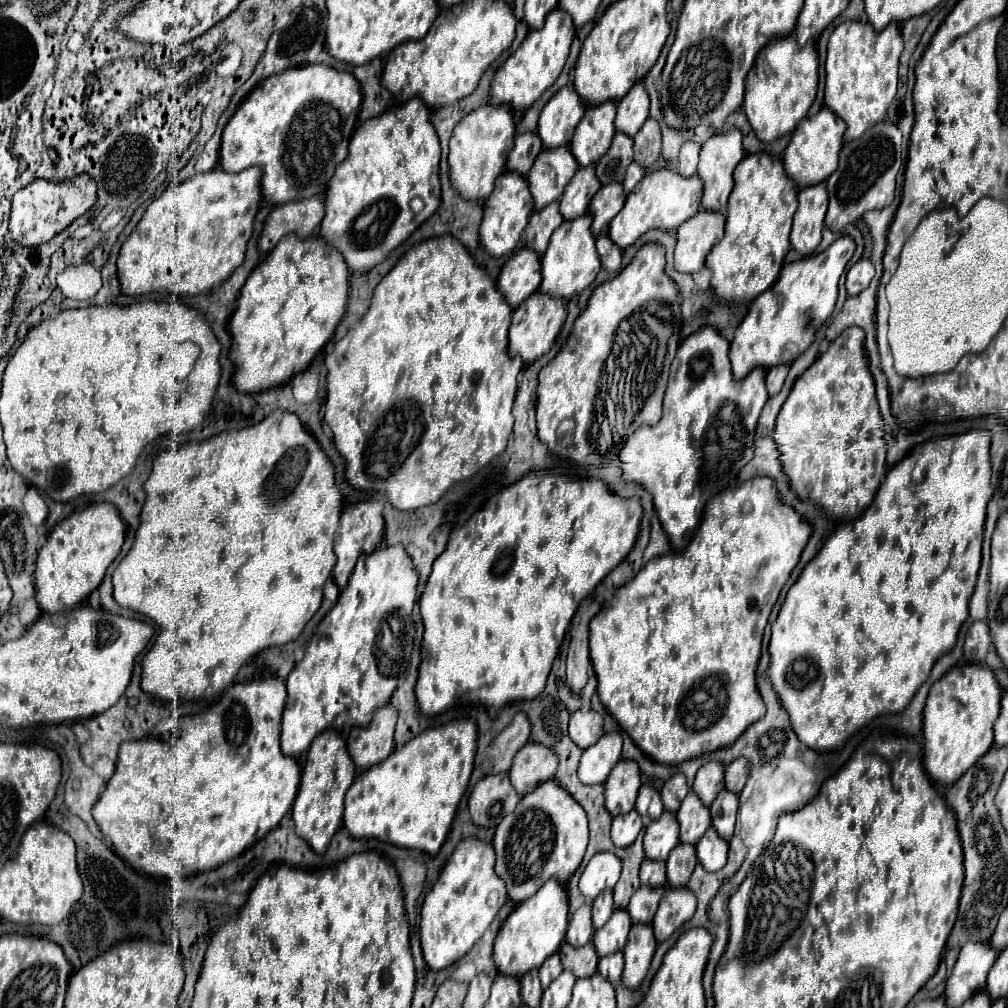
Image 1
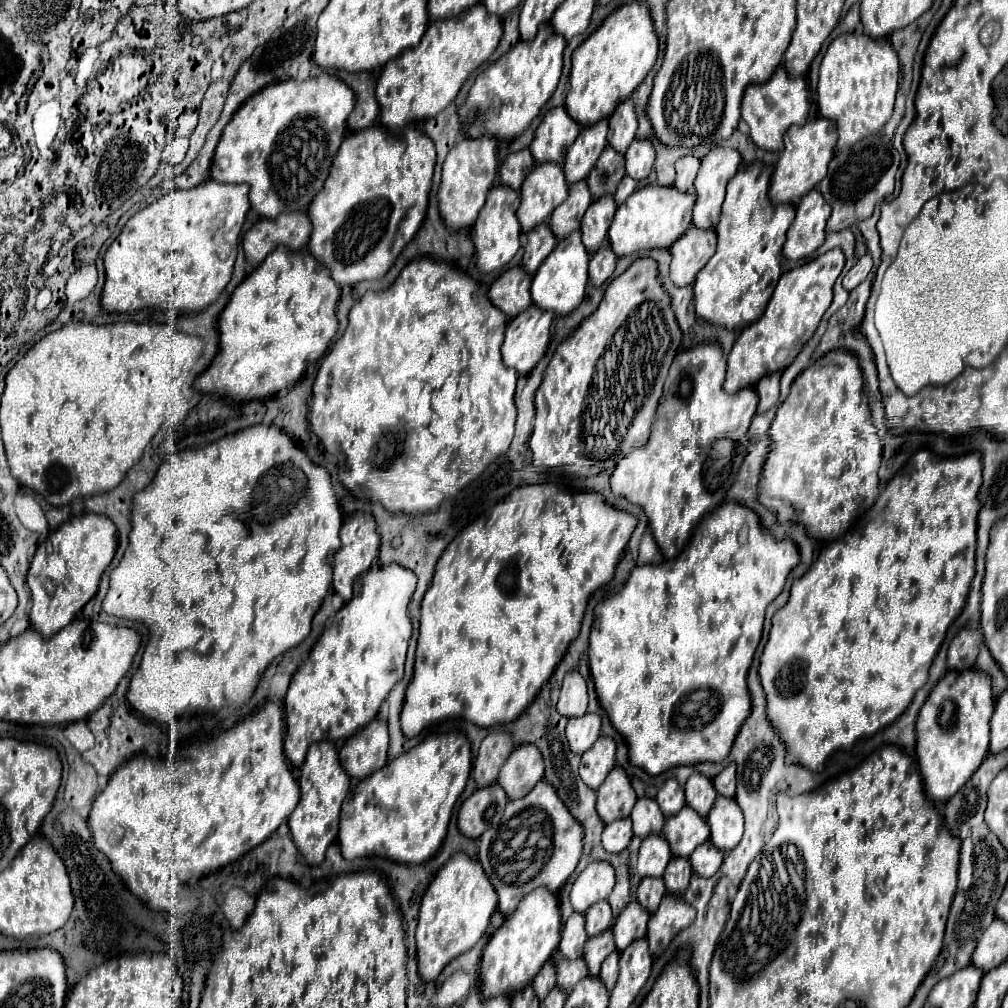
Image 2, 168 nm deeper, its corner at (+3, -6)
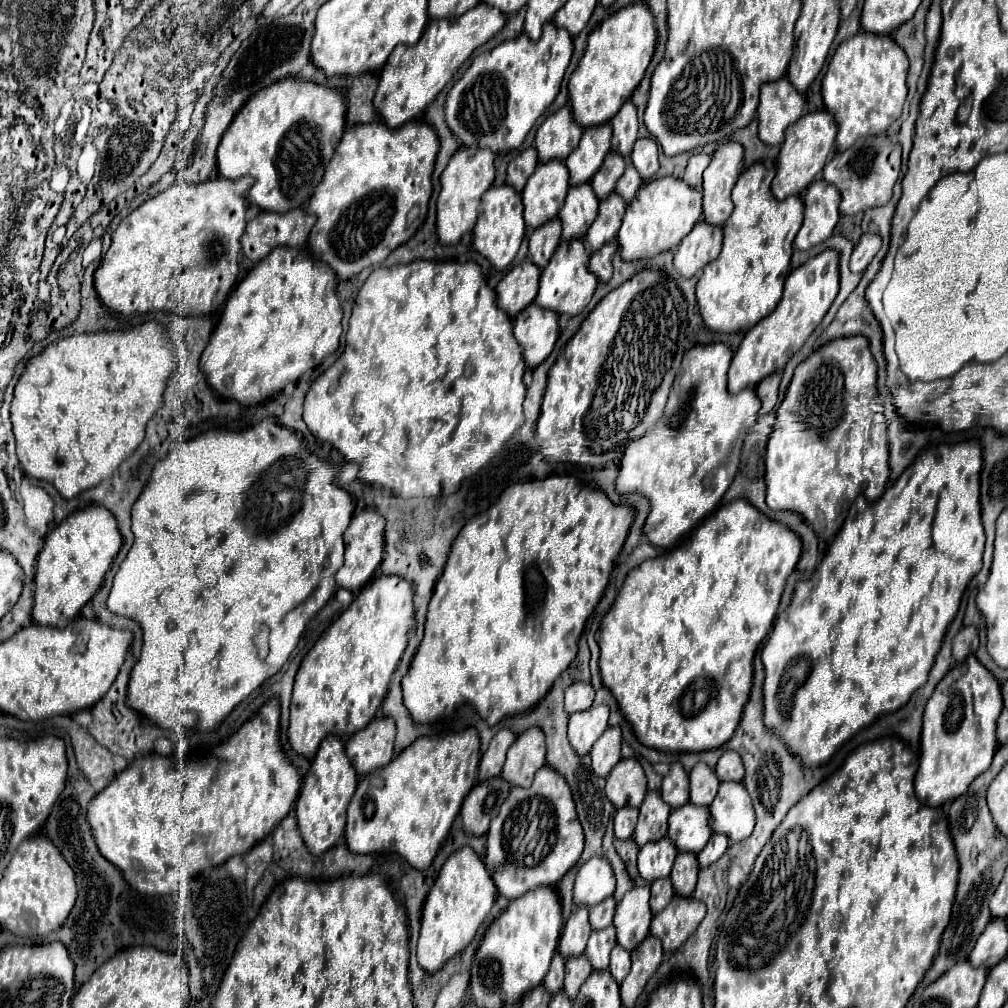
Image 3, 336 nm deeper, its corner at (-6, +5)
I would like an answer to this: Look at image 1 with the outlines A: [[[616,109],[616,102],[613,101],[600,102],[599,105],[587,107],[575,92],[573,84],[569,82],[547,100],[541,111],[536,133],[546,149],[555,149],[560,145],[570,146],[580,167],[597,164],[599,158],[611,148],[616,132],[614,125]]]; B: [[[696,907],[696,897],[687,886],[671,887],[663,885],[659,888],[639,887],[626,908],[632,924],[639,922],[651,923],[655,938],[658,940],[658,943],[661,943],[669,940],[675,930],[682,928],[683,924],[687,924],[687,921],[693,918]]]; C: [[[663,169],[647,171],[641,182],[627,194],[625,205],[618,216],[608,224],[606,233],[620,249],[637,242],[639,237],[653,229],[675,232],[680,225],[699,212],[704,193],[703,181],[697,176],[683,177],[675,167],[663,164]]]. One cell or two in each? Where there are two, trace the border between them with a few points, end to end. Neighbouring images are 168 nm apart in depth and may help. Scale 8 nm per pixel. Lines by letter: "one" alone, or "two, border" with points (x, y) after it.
A: two, border (587, 107), (574, 129), (570, 145)
B: two, border (667, 886), (658, 904), (651, 922)
C: one

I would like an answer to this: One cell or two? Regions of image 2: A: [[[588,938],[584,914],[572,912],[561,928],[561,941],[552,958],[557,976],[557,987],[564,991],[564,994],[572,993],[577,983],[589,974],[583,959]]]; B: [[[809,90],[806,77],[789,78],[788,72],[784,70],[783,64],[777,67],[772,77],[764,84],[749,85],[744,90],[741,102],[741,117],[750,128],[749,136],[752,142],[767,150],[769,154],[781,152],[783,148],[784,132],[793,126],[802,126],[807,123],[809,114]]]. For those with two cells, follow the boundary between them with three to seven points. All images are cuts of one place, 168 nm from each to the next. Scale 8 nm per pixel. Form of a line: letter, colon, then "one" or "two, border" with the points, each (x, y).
A: two, border (558, 949), (561, 954), (570, 960), (582, 957)
B: one

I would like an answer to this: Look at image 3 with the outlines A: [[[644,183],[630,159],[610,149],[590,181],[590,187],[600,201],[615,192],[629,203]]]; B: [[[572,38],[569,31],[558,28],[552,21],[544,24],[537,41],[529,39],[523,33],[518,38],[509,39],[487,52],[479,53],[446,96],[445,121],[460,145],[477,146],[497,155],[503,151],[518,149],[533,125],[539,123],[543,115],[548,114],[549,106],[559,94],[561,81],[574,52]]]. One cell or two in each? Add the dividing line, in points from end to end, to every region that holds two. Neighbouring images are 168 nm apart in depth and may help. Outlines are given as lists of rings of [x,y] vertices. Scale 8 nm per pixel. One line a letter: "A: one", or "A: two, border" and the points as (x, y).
A: two, border (629, 162), (616, 181), (614, 191)
B: one

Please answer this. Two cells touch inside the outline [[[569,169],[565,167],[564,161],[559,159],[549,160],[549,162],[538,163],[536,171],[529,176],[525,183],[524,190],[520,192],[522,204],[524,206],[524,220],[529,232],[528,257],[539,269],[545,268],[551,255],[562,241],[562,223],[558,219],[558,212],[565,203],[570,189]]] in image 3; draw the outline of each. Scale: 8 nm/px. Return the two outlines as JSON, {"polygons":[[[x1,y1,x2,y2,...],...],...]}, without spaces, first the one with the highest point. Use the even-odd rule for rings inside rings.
{"polygons":[[[559,159,538,163,520,192,527,230,540,228,558,217,570,189,569,169]],[[558,217,552,218,540,228,531,230,528,235,528,257,539,269,543,269,562,241,561,220]]]}

